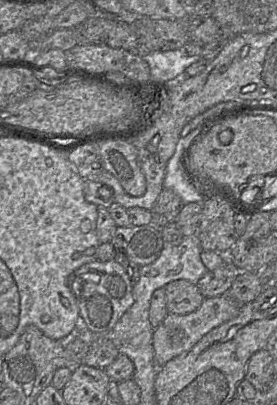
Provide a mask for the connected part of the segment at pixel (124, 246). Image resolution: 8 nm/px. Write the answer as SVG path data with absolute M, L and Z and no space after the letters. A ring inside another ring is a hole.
M152 224L117 226L110 242L129 261L144 266L155 261L163 249L161 228Z

